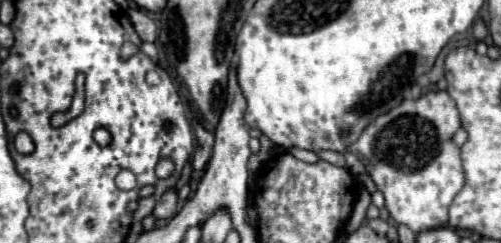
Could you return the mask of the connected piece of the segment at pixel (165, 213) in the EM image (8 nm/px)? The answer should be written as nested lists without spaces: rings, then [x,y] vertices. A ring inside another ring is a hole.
[[[175,188],[167,190],[167,192],[161,196],[161,200],[157,202],[157,206],[155,206],[155,210],[153,210],[153,216],[155,216],[157,220],[169,220],[169,218],[173,216],[175,208],[177,208],[177,202],[179,202],[177,190],[175,190]]]

